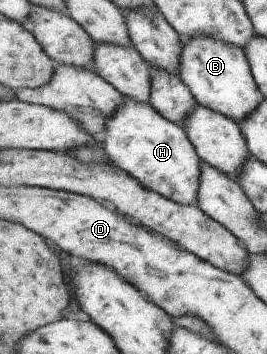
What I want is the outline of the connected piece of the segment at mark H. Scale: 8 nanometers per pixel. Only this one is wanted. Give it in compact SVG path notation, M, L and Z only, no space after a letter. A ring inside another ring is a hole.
M126 98L122 109L110 117L109 128L102 141L106 143L106 153L110 153L110 163L129 171L142 185L180 205L198 205L202 159L197 147L181 125L158 113L152 104Z

